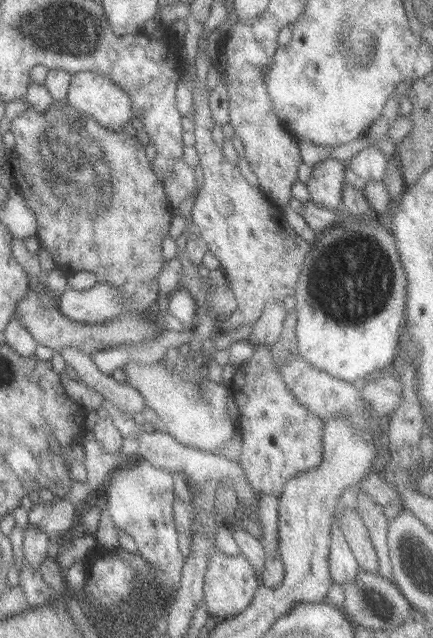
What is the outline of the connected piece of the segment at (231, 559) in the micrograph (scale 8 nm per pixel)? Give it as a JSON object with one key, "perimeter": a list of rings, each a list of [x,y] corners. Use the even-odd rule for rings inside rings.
{"perimeter":[[[216,549],[209,552],[203,578],[201,603],[205,604],[206,611],[214,622],[239,614],[250,603],[253,592],[257,588],[253,566],[243,555],[227,556]]]}

